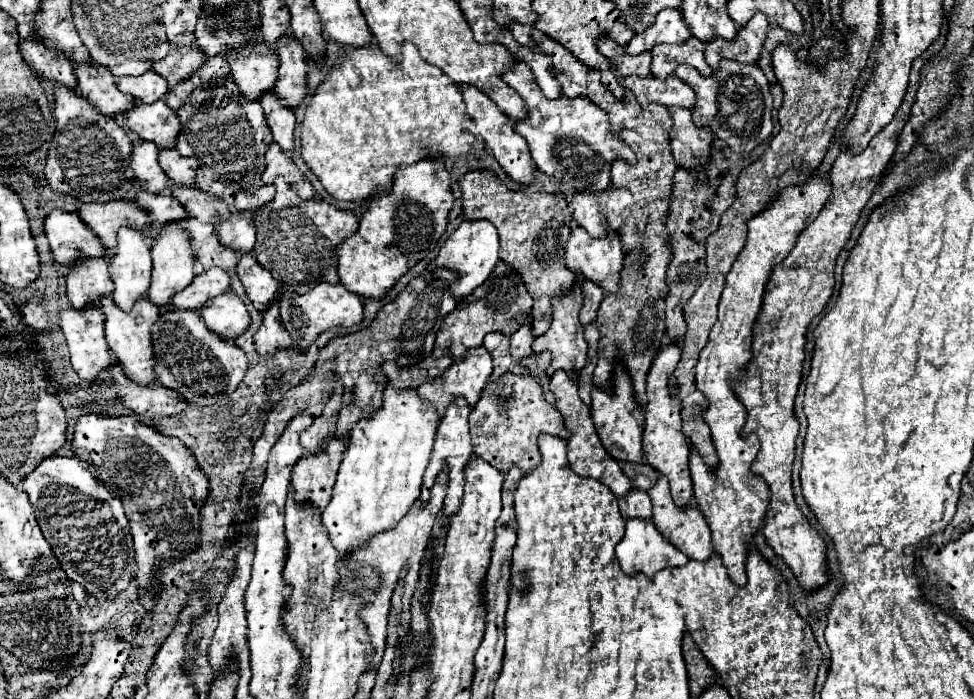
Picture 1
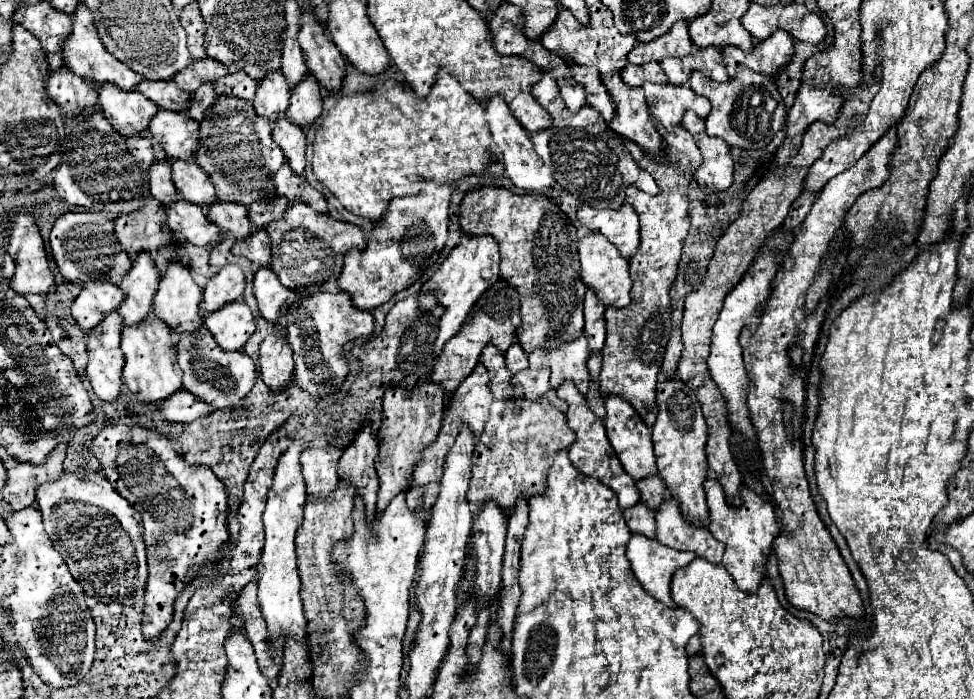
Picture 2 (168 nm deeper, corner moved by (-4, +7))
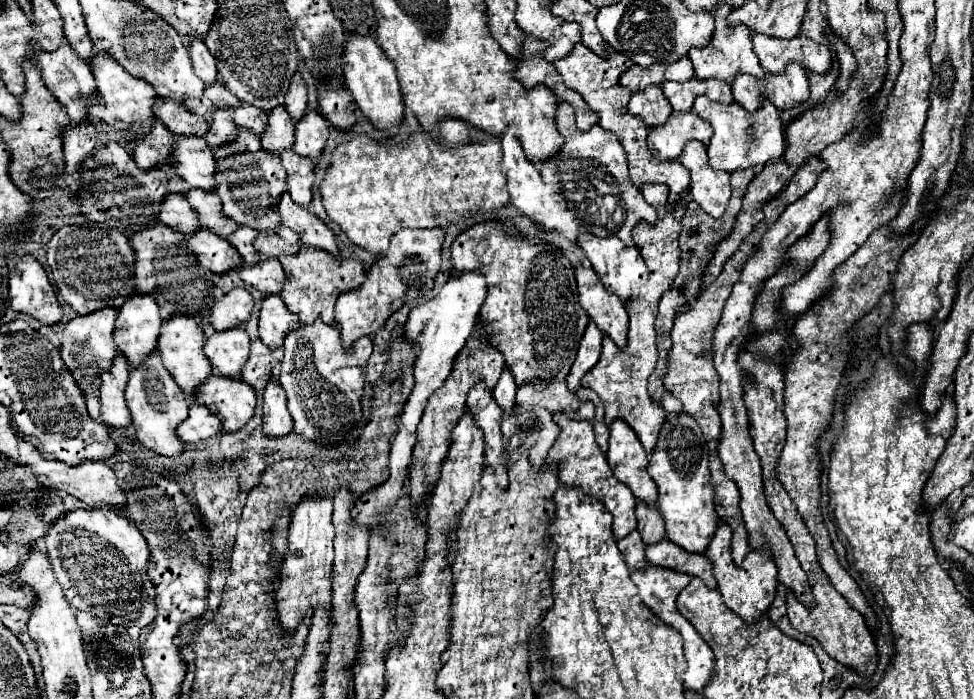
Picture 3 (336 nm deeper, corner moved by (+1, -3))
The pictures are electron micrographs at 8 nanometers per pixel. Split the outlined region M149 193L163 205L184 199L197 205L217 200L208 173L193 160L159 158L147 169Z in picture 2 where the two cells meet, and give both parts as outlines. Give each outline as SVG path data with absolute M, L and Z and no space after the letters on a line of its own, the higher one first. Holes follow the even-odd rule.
M171 159L154 160L151 162L150 168L147 169L147 174L149 176L149 193L160 203L168 205L181 200L172 179Z
M171 160L171 174L181 199L197 205L208 205L217 200L208 173L193 160Z

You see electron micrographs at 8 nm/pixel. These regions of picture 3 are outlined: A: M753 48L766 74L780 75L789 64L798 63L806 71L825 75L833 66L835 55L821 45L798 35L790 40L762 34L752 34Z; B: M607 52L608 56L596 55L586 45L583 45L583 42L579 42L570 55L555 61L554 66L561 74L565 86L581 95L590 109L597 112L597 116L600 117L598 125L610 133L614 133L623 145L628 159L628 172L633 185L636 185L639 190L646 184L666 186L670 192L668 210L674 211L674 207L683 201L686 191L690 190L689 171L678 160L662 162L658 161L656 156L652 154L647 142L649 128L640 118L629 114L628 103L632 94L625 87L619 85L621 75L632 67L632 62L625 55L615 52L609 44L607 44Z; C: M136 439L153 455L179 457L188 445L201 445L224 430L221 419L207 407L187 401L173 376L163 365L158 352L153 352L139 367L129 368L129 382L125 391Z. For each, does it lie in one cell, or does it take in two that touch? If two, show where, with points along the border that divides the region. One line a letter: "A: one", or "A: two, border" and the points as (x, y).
A: one
B: one
C: two, border (191, 401), (186, 417), (175, 429), (177, 436), (187, 445)

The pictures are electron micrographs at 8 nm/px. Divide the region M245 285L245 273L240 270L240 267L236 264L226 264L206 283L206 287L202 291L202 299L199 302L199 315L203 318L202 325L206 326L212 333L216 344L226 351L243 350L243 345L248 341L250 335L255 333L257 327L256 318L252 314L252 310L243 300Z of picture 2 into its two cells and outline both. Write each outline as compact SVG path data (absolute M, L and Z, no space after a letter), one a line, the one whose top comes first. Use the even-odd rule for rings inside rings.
M226 264L206 283L199 302L199 315L206 318L226 302L243 298L245 273L236 264Z
M243 298L224 303L203 318L203 326L212 333L216 344L226 351L243 350L257 323Z

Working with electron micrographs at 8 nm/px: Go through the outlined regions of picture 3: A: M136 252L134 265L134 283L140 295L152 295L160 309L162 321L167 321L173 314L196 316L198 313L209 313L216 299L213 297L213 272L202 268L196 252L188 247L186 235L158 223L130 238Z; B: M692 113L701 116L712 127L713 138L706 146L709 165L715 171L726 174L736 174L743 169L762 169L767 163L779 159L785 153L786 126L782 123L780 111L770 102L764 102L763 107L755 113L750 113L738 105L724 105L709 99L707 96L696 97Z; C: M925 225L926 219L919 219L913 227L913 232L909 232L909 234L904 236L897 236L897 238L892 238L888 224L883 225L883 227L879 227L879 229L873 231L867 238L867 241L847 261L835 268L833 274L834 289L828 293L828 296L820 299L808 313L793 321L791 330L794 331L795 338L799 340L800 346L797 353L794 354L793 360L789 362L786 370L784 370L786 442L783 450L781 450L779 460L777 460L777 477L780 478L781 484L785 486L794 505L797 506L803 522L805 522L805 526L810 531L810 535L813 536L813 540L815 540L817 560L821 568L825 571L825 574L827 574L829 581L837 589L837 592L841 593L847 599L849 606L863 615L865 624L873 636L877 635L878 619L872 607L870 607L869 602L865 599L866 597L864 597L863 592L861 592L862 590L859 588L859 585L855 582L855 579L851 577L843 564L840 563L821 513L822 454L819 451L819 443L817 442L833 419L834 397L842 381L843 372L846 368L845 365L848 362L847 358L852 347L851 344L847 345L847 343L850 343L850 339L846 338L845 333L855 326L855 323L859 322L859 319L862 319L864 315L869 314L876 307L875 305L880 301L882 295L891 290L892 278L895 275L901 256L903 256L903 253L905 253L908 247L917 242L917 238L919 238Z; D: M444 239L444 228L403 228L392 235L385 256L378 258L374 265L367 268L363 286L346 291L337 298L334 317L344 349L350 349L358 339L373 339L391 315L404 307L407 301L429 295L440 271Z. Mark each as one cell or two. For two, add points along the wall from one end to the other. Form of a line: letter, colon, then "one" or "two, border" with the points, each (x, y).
A: one
B: one
C: one
D: one

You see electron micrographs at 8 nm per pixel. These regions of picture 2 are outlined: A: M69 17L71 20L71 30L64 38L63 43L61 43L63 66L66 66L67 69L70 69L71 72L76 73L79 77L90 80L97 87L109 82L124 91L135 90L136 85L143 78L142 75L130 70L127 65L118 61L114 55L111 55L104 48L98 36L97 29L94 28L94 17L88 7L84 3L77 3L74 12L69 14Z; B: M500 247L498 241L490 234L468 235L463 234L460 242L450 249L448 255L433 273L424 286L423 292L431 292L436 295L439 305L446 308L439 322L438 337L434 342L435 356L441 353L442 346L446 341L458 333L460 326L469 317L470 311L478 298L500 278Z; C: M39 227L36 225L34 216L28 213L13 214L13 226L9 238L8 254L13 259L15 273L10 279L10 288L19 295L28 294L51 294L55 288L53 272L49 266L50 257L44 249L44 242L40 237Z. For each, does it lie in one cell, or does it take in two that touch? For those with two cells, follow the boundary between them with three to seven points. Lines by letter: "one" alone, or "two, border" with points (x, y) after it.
A: one
B: one
C: one

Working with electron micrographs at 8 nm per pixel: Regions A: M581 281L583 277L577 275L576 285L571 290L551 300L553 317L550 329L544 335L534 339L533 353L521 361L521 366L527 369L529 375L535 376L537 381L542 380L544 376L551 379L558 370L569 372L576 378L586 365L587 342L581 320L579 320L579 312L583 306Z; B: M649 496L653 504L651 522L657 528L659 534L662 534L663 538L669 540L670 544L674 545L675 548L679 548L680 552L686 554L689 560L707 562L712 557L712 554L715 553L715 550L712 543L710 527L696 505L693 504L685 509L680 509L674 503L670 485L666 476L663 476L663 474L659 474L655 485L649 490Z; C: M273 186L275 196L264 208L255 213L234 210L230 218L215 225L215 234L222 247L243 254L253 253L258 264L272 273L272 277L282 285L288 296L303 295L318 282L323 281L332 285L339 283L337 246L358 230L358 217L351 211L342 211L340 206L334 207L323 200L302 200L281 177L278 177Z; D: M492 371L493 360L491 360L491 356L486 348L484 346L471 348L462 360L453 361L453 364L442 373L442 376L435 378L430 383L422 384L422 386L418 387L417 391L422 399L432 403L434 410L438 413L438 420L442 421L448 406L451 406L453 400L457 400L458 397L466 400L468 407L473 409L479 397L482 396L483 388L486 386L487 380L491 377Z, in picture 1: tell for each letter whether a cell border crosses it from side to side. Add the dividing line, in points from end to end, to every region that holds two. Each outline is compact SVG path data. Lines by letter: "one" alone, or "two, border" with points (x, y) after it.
A: two, border (533, 353), (546, 351), (550, 356), (545, 370), (546, 375)
B: one
C: two, border (253, 213), (252, 217), (256, 232), (253, 252)
D: one

